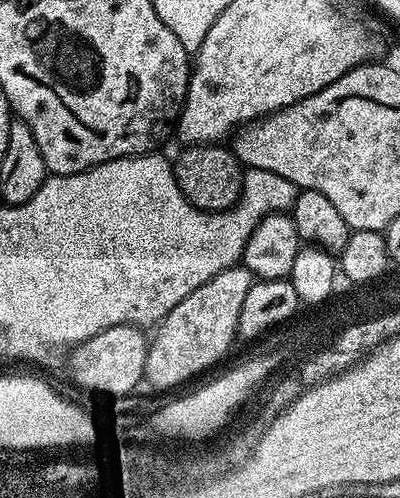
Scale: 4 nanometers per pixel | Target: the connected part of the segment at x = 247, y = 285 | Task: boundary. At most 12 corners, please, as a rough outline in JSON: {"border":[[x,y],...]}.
{"border":[[238,265],[152,332],[144,382],[165,391],[238,338],[255,276]]}

